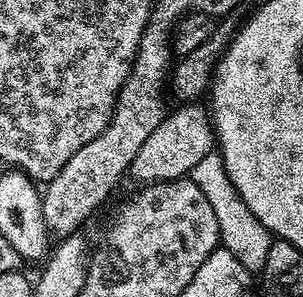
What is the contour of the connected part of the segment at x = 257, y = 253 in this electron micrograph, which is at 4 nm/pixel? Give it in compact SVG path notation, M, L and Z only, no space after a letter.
M214 150L206 154L206 158L202 158L198 166L194 166L190 178L198 186L198 190L206 194L210 207L214 209L220 227L220 244L223 248L230 250L230 254L234 254L234 258L238 258L238 262L242 262L242 266L246 266L248 272L263 273L266 266L266 254L270 254L274 237L266 230L266 226L262 226L262 222L258 222L258 218L254 218L254 214L250 214L250 206L246 206L238 190L234 190L219 151Z

